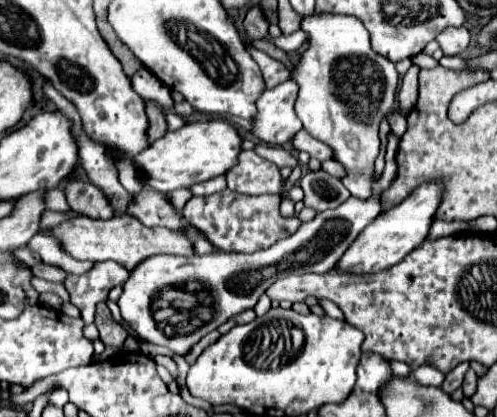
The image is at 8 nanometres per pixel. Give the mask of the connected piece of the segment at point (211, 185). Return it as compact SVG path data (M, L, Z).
M214 178L203 182L203 186L191 186L191 192L195 196L209 196L209 194L215 194L215 192L221 192L227 188L227 182L225 178Z

